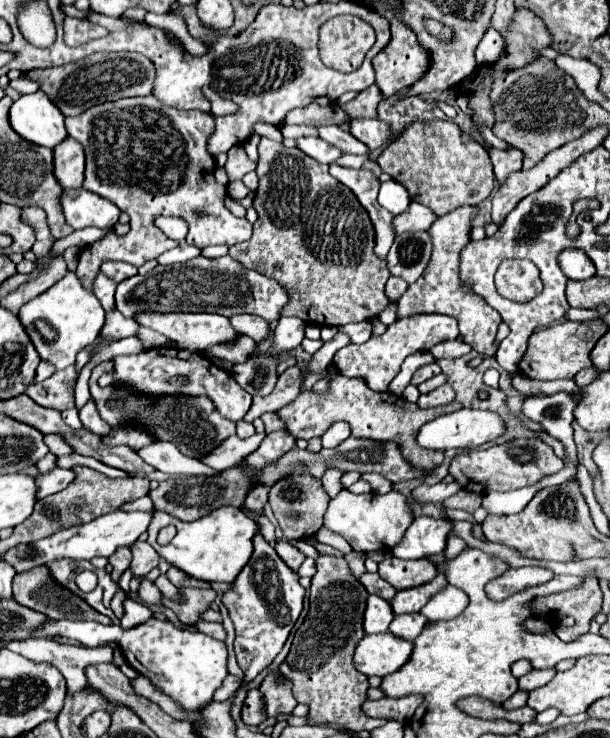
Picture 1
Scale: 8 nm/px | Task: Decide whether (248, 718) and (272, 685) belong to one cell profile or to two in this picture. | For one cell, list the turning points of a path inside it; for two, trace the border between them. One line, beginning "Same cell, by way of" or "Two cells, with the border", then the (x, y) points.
Two cells, with the border (259, 689), (262, 692), (264, 709), (268, 717)

